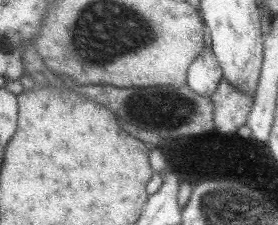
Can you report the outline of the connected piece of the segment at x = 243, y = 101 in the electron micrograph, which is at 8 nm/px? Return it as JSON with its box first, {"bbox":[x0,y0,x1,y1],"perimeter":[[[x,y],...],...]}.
{"bbox":[209,79,253,136],"perimeter":[[[221,79],[214,93],[209,96],[213,102],[213,131],[222,136],[235,134],[246,122],[253,96],[240,93]]]}

